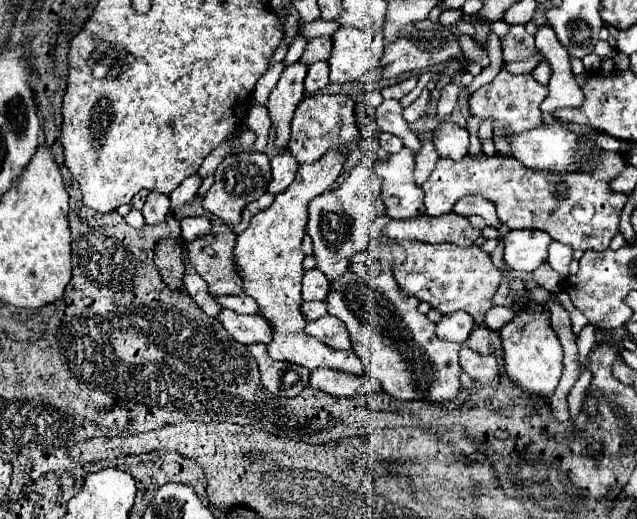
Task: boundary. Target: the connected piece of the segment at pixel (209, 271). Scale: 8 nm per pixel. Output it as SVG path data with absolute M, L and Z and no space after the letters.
M214 220L214 234L202 236L188 244L188 262L194 266L198 276L202 276L208 284L210 294L214 296L240 296L244 294L242 278L238 278L238 268L234 260L234 246L236 246L236 232L230 230L228 224Z

